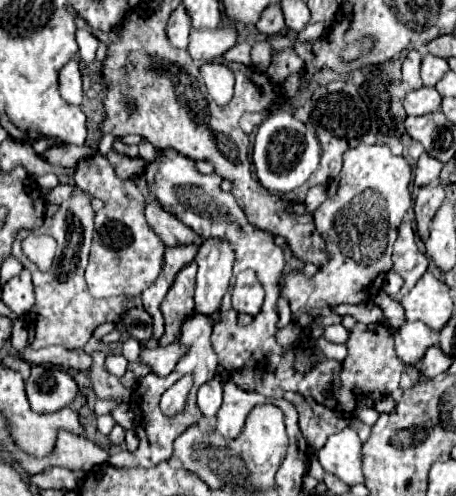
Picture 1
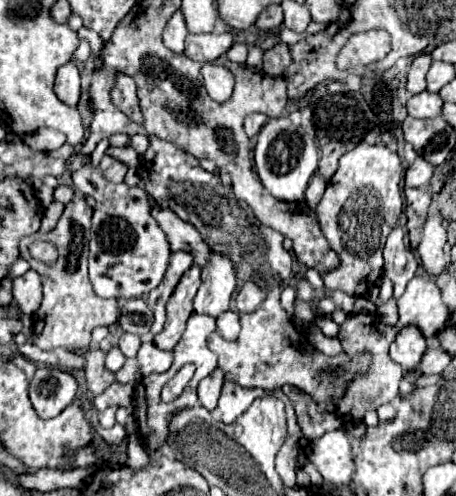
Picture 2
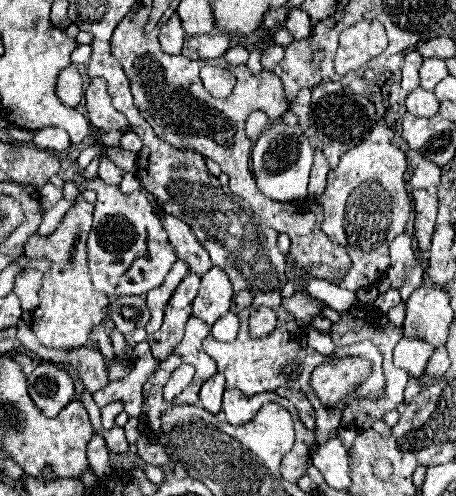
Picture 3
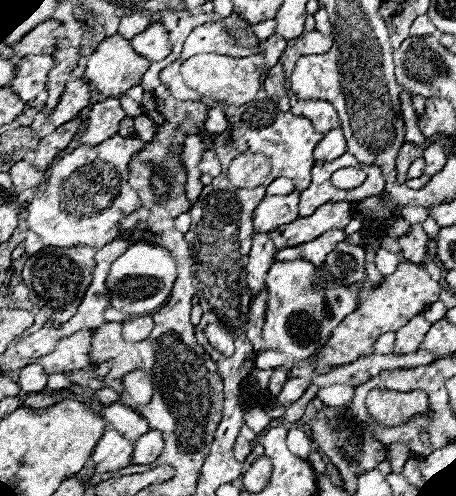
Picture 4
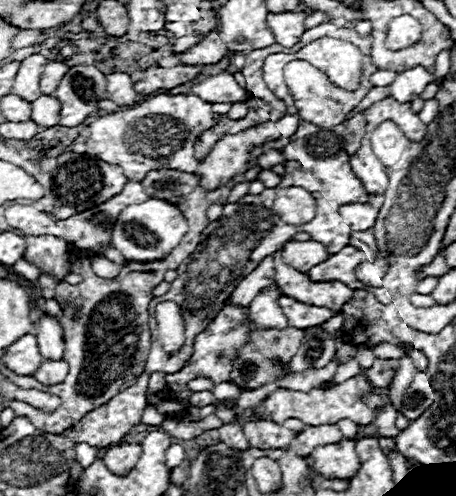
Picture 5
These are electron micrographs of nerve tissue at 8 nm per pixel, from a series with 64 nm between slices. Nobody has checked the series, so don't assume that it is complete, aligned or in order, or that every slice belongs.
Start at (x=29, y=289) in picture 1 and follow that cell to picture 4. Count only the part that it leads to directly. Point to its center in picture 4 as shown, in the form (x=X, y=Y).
(x=407, y=338)

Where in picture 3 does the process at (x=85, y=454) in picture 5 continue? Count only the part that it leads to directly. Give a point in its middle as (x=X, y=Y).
(x=81, y=55)

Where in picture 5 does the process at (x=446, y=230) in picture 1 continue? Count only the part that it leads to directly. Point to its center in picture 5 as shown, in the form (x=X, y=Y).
(x=210, y=51)

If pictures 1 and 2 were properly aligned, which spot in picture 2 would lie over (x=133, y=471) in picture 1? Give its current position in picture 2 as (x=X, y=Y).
(x=132, y=467)

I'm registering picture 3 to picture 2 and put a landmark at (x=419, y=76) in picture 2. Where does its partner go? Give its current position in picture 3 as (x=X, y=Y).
(x=413, y=71)

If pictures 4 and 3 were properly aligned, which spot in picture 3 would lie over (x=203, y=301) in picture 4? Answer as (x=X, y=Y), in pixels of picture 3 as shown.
(x=218, y=186)

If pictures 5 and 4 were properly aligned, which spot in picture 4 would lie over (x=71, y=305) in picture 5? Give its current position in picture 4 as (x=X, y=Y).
(x=128, y=382)

